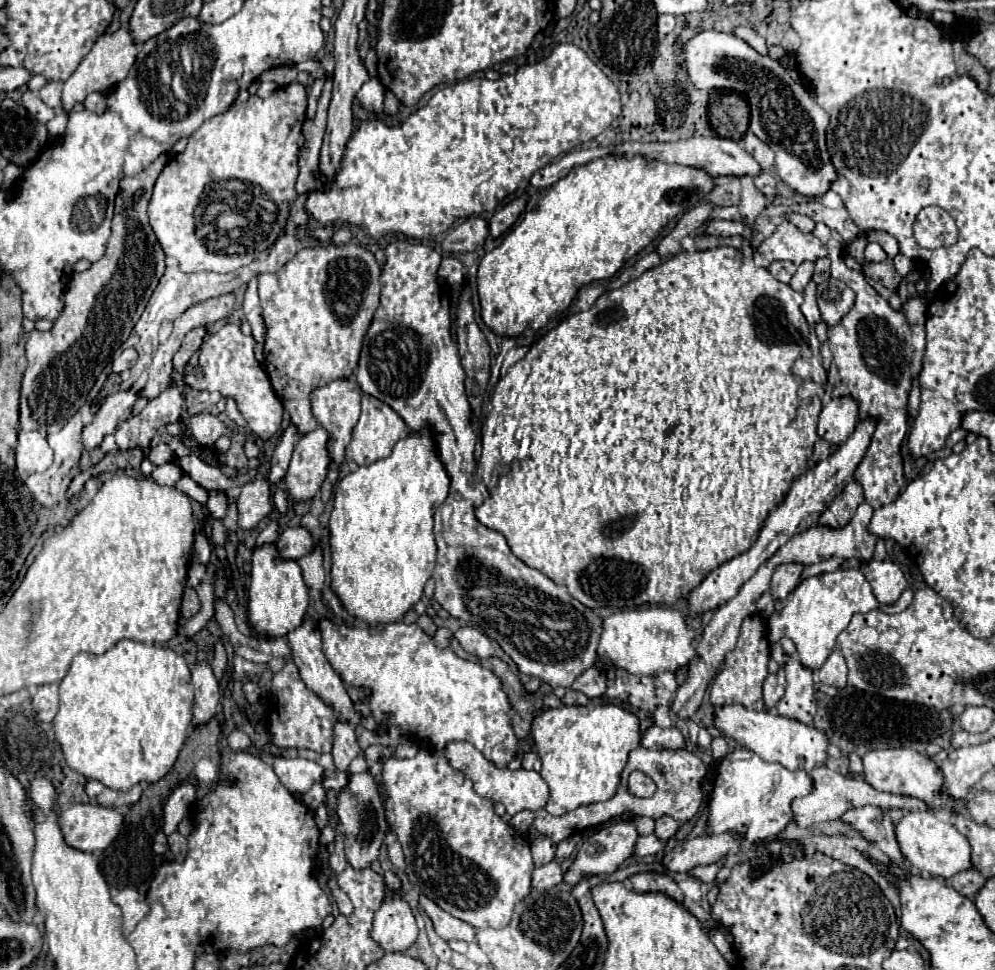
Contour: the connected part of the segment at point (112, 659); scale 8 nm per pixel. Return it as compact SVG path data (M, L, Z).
M123 639L103 655L75 655L59 685L59 701L61 705L53 719L53 731L67 765L87 779L95 779L115 791L127 791L135 783L155 783L165 777L191 729L193 687L183 655L139 641Z

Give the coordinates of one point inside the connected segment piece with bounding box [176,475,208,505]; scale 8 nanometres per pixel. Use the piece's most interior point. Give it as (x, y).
(185, 484)

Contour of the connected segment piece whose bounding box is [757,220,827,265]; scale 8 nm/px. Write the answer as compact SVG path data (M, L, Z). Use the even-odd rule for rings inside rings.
M784 220L775 229L775 233L757 247L757 251L767 261L791 259L797 265L803 261L817 261L821 257L827 257L827 247L813 233L805 235L787 220Z

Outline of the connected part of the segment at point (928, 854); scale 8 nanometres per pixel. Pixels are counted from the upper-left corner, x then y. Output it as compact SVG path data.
M911 811L901 817L895 825L895 837L903 857L921 873L941 875L945 879L953 877L959 871L971 869L971 847L965 835L951 825L951 812Z

